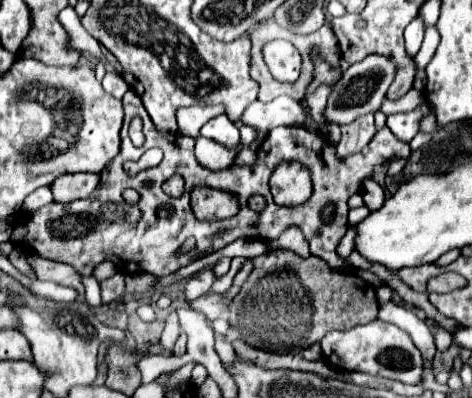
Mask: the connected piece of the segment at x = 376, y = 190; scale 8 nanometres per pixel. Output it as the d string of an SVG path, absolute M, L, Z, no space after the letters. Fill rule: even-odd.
M366 178L366 180L364 180L364 184L362 184L362 188L360 188L360 194L362 194L362 198L364 198L364 204L366 204L370 210L380 208L382 202L384 202L384 188L382 188L378 182L374 182L372 178Z

